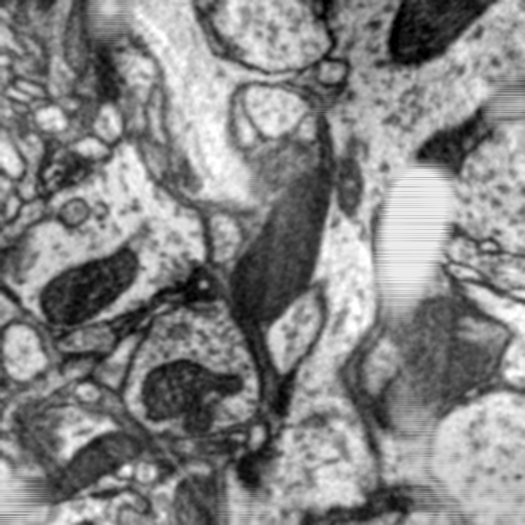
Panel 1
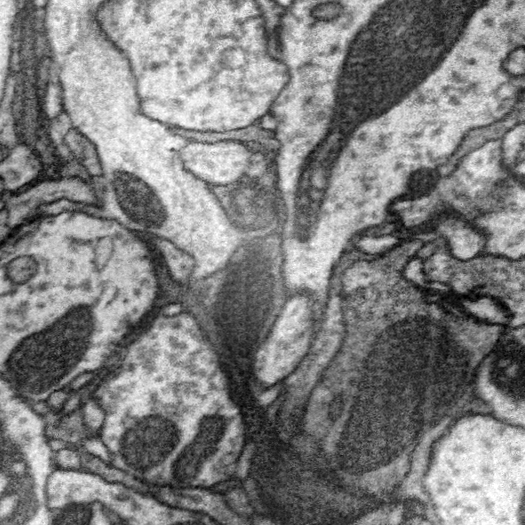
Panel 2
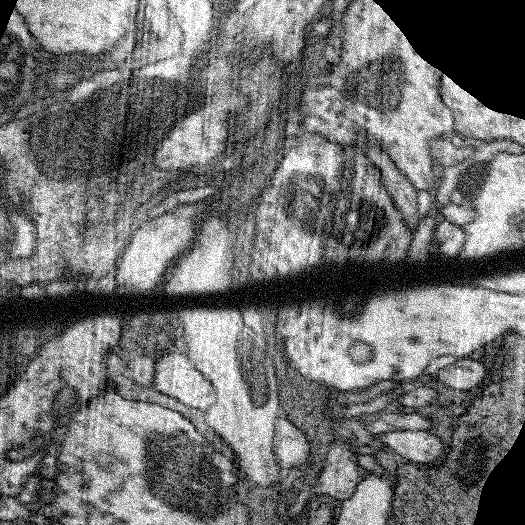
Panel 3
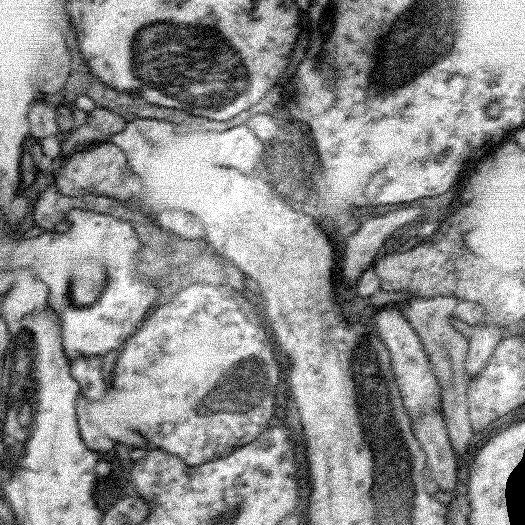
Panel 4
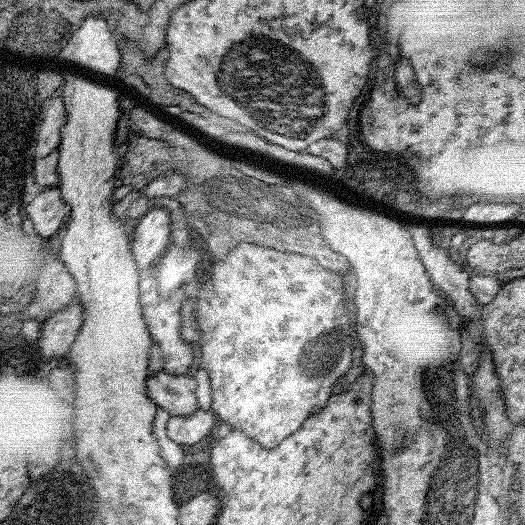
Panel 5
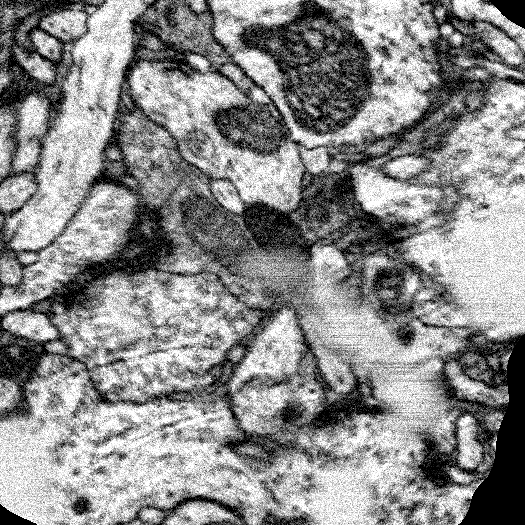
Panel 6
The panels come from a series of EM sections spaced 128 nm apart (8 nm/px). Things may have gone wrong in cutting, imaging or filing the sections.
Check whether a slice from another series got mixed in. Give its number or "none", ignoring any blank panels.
none

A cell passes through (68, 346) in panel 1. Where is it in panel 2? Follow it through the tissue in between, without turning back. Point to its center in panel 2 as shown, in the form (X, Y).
(56, 401)

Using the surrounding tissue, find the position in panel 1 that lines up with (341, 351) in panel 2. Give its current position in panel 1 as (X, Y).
(372, 321)

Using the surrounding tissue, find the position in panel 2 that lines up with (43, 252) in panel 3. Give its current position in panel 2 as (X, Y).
(413, 267)

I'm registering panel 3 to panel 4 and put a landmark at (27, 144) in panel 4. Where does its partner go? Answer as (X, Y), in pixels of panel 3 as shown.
(363, 458)

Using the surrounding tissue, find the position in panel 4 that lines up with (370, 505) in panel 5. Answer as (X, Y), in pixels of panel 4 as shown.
(312, 521)

